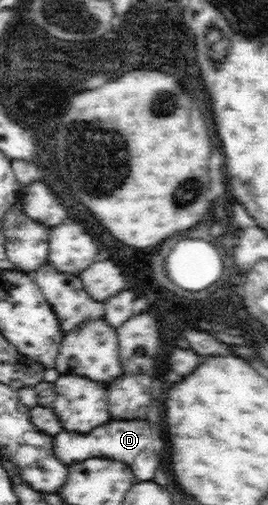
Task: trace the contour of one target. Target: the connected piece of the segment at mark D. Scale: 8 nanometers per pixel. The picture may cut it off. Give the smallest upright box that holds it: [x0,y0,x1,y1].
[54,420,164,482]

